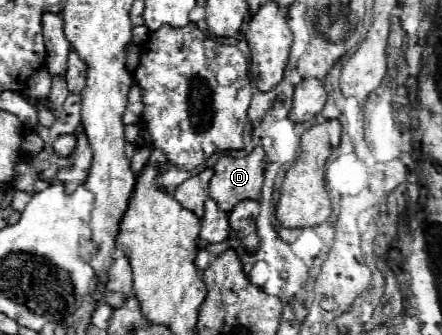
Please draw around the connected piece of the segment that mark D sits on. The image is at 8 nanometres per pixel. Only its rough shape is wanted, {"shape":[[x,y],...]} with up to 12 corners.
{"shape":[[265,149],[217,161],[211,199],[229,213],[261,197]]}

